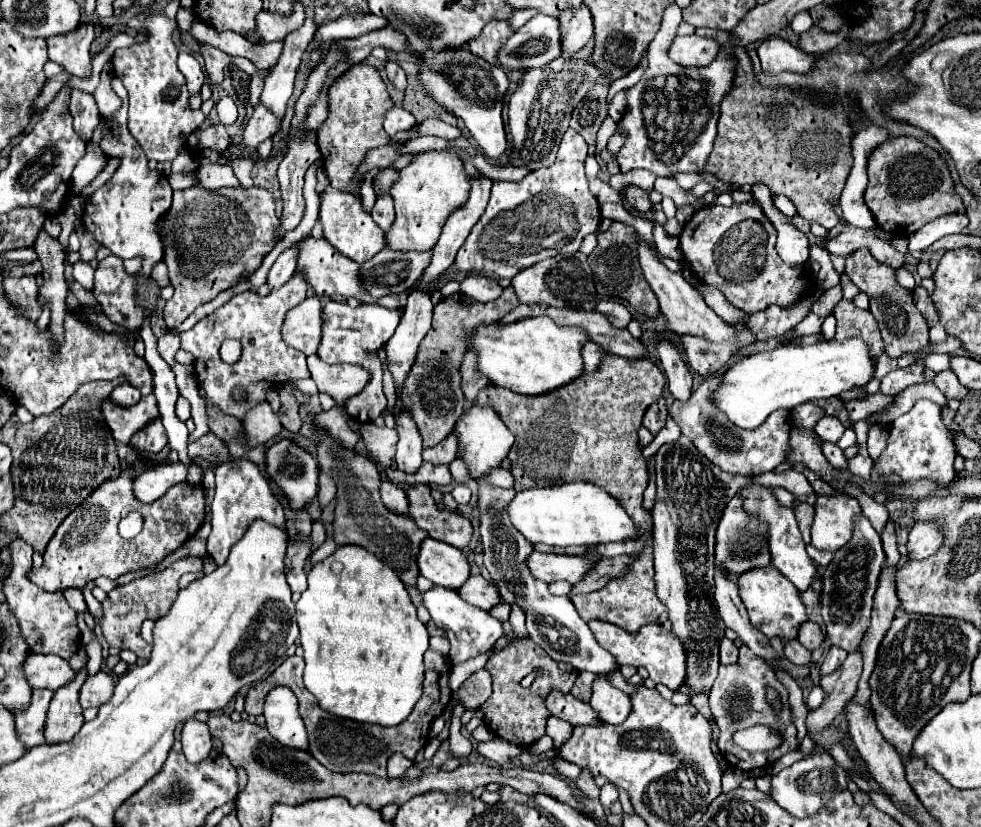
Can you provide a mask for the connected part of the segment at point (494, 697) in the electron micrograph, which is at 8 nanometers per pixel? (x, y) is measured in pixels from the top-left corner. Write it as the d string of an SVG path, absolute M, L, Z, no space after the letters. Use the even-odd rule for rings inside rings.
M530 639L514 641L508 647L504 647L502 651L494 653L488 659L484 669L492 675L492 695L480 707L480 711L484 713L484 723L498 737L502 737L518 747L532 745L546 733L546 721L550 717L550 711L544 705L546 695L554 689L558 689L562 693L570 693L570 689L574 687L574 681L576 681L574 667L568 667L568 663L556 663L546 651L536 647L536 643L530 643ZM532 671L540 671L540 675L534 679L532 687L524 689L520 685L520 681L522 681L522 677L526 677Z

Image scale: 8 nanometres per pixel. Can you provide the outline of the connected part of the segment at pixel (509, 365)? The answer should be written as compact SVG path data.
M548 317L522 319L510 325L482 325L468 335L470 347L478 351L478 367L488 379L520 395L546 395L584 373L582 347L588 333L582 327L560 327Z

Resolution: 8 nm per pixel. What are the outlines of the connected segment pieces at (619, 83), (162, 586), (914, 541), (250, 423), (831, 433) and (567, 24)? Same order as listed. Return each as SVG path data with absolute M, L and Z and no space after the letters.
M646 50L644 52L644 55L642 56L640 65L636 67L636 69L633 69L630 73L628 73L628 75L625 75L624 77L617 79L615 82L613 82L608 91L608 105L610 104L612 98L615 96L616 93L621 90L630 88L638 83L642 75L644 74L646 67L648 66L647 54L648 51Z
M184 557L174 561L170 567L166 567L164 571L158 573L150 573L142 579L134 579L126 585L116 587L114 591L110 591L106 595L106 599L102 601L102 635L106 639L106 643L110 647L120 647L120 649L130 649L134 651L138 657L148 659L152 645L148 645L142 635L140 635L140 627L146 619L160 619L168 613L170 605L176 599L178 593L178 579L184 573L192 573L192 571L202 571L202 559L200 557Z
M918 523L910 529L908 535L908 543L906 543L908 559L914 561L926 559L938 551L940 543L942 543L942 535L938 523Z
M268 403L256 405L244 419L244 431L246 431L246 441L250 447L264 445L272 439L276 439L282 431L280 419L272 413Z
M824 415L818 423L816 423L816 427L814 427L816 431L818 431L818 437L822 439L822 441L828 441L828 443L838 443L838 439L844 435L844 431L846 431L846 427L836 419L836 417L832 417L832 415Z
M582 3L578 9L566 9L560 13L560 23L564 27L564 57L572 57L576 51L580 51L588 39L592 39L594 27L592 27L592 13Z

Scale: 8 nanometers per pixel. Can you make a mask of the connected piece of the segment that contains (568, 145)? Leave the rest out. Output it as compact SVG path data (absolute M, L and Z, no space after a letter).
M568 129L562 137L560 151L557 153L556 163L552 167L532 171L518 183L510 181L494 181L490 203L480 217L480 221L472 227L468 239L460 247L456 255L456 269L470 271L470 273L484 273L494 277L508 277L512 279L522 269L532 267L534 263L556 257L556 255L572 255L578 251L582 239L590 233L598 233L600 227L600 205L596 197L588 191L584 162L588 155L588 145L584 143L582 135L574 129Z

